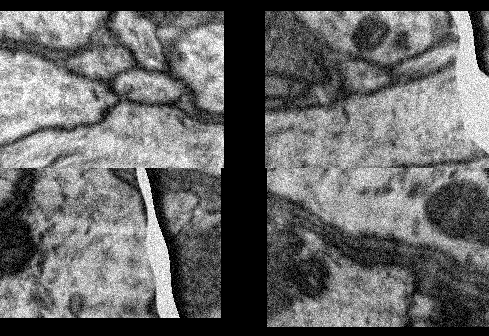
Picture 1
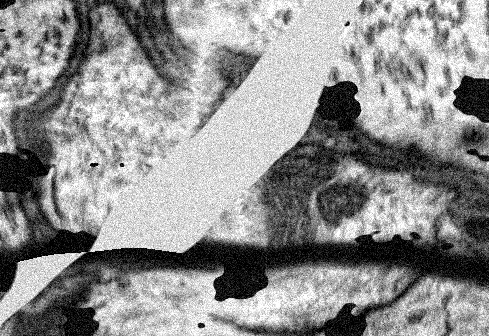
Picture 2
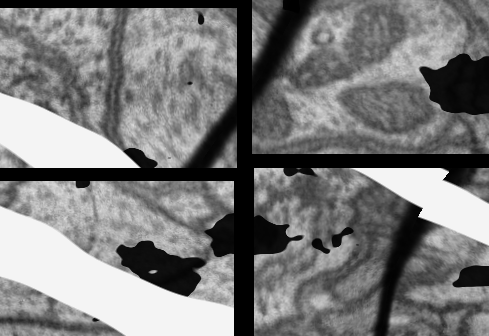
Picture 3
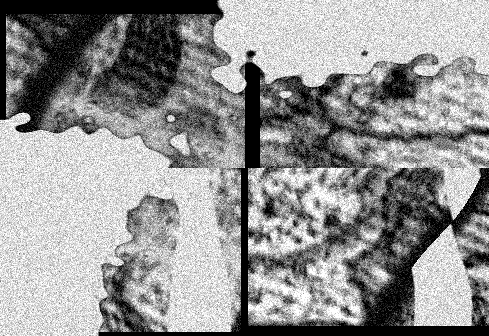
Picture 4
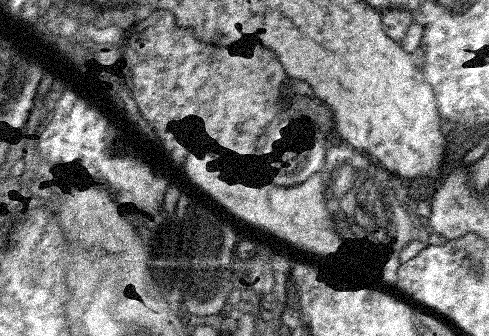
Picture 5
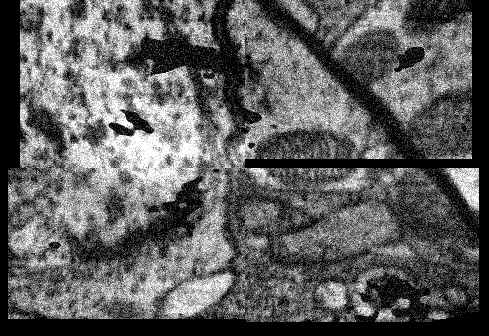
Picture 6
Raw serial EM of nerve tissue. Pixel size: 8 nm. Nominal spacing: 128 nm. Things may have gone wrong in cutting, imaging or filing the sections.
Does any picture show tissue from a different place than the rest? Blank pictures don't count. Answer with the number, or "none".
5

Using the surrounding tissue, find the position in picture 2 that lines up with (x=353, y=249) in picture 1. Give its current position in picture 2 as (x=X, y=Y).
(x=370, y=179)

